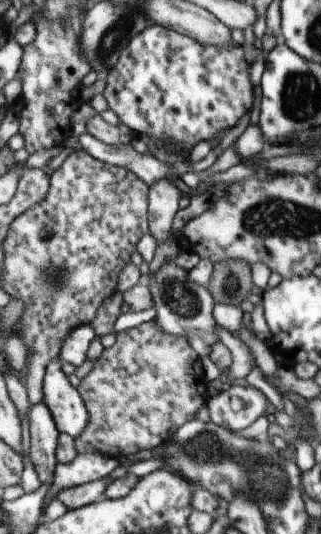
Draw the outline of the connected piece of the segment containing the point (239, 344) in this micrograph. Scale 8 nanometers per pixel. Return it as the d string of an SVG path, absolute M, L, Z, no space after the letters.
M217 324L216 333L218 340L229 350L231 355L231 364L223 372L228 376L228 383L236 378L244 378L253 368L257 367L247 345L238 336L232 335L227 329L221 328Z

